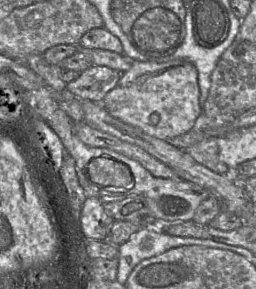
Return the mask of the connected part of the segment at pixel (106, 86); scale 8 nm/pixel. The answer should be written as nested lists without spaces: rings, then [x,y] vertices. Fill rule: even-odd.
[[[92,65],[80,73],[74,81],[67,83],[67,89],[79,99],[102,103],[106,94],[114,89],[122,73],[106,66]]]

